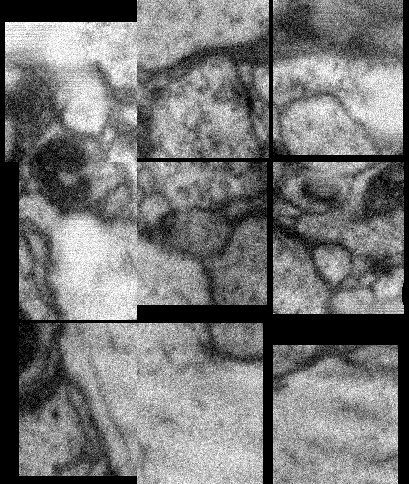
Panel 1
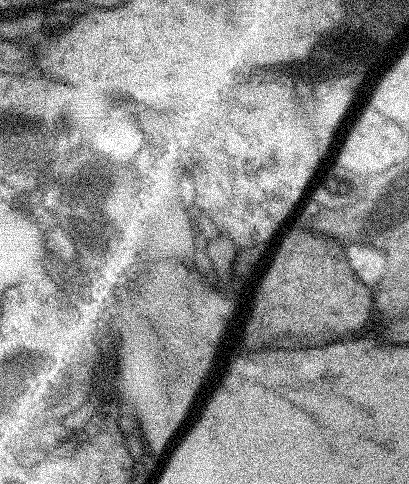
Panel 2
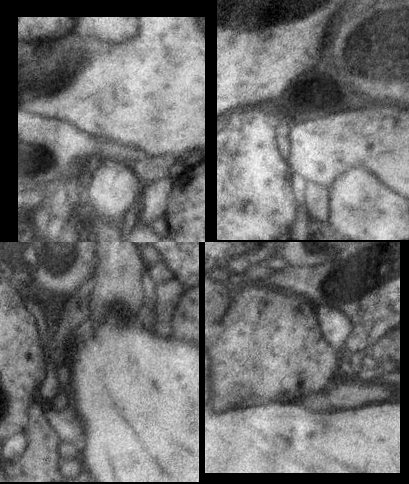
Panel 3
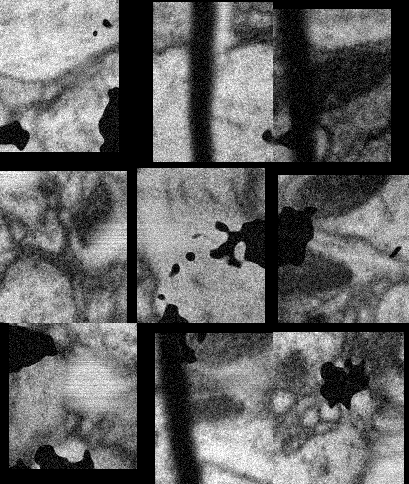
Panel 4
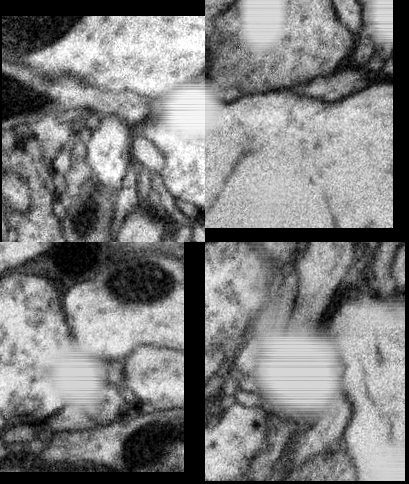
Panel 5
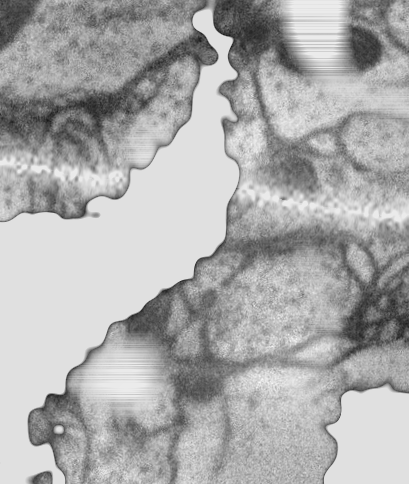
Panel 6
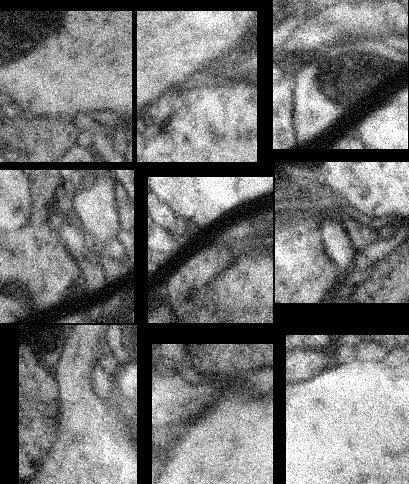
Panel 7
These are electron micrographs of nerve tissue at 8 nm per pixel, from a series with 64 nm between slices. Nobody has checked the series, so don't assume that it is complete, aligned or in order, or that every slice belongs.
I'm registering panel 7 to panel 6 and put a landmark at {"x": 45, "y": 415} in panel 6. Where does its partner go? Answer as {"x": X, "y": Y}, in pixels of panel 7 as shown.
{"x": 26, "y": 376}

